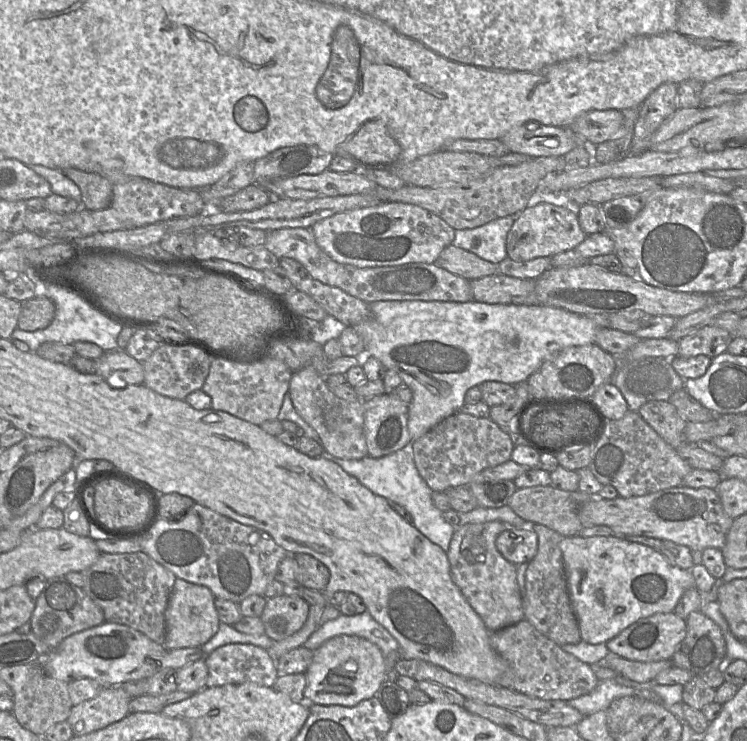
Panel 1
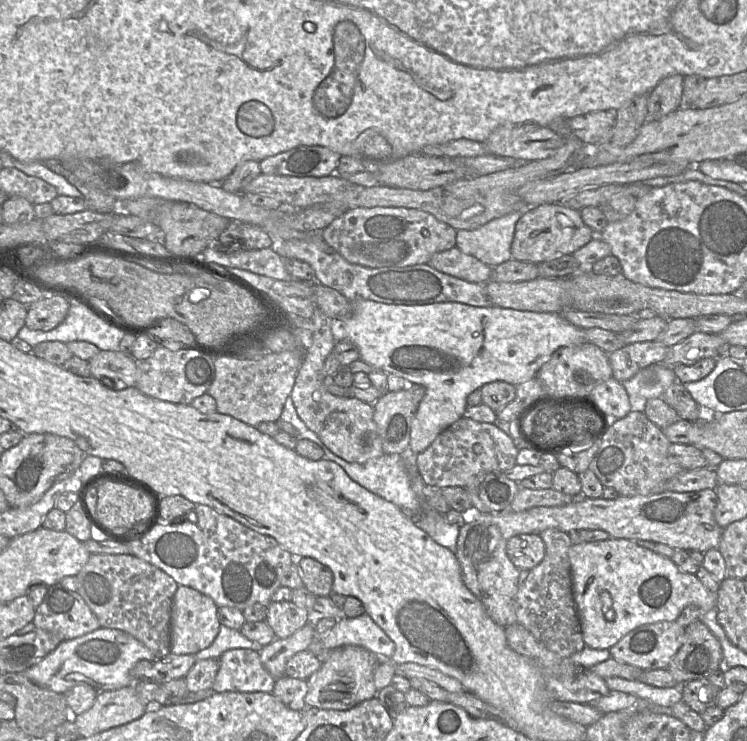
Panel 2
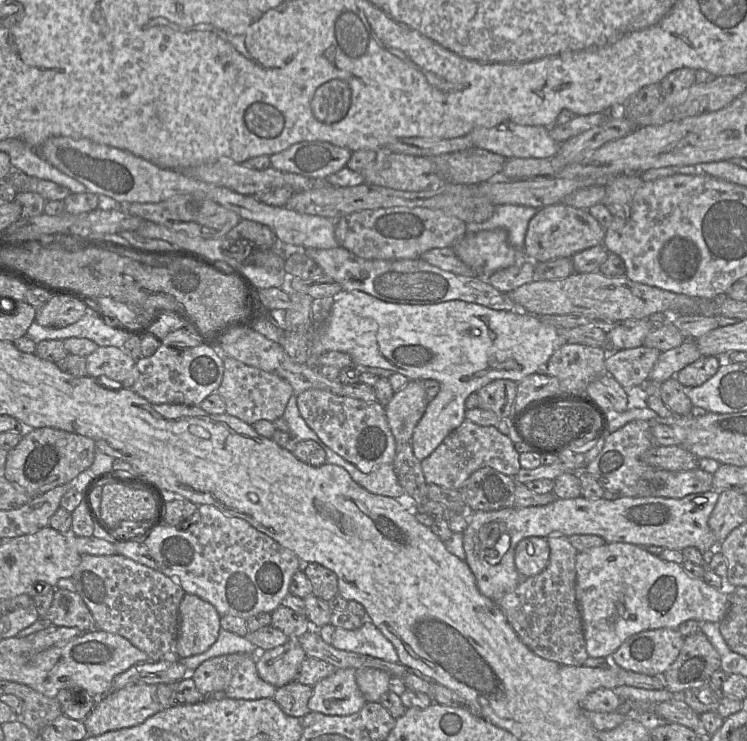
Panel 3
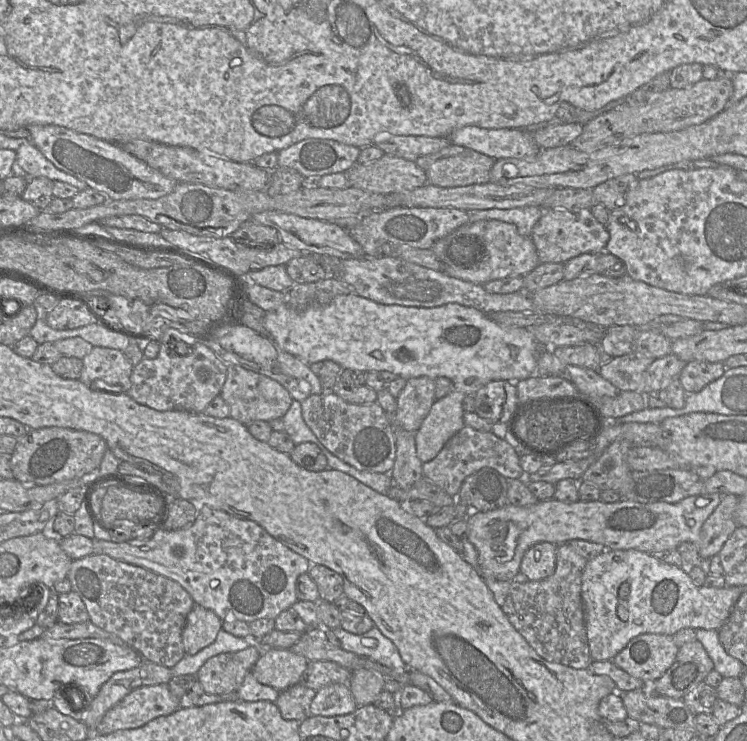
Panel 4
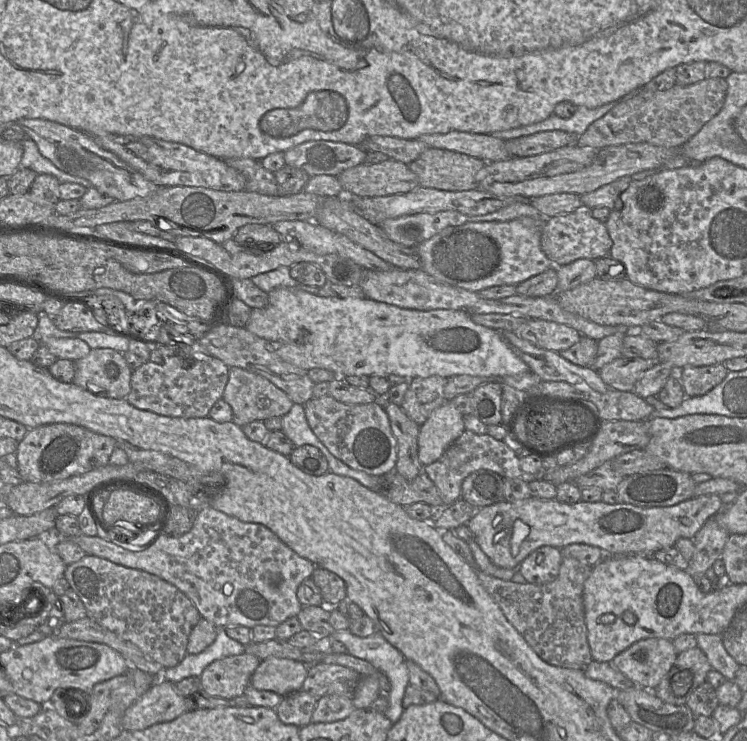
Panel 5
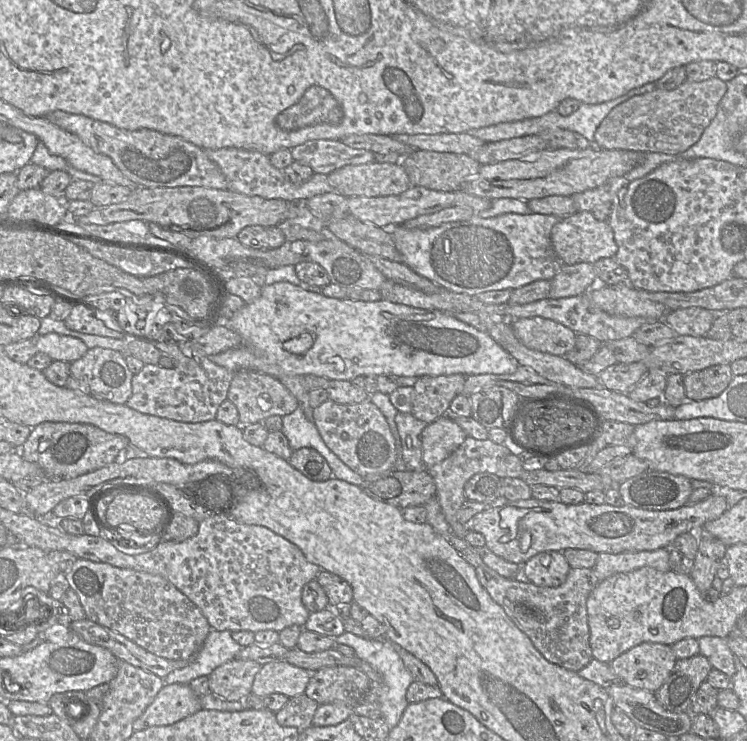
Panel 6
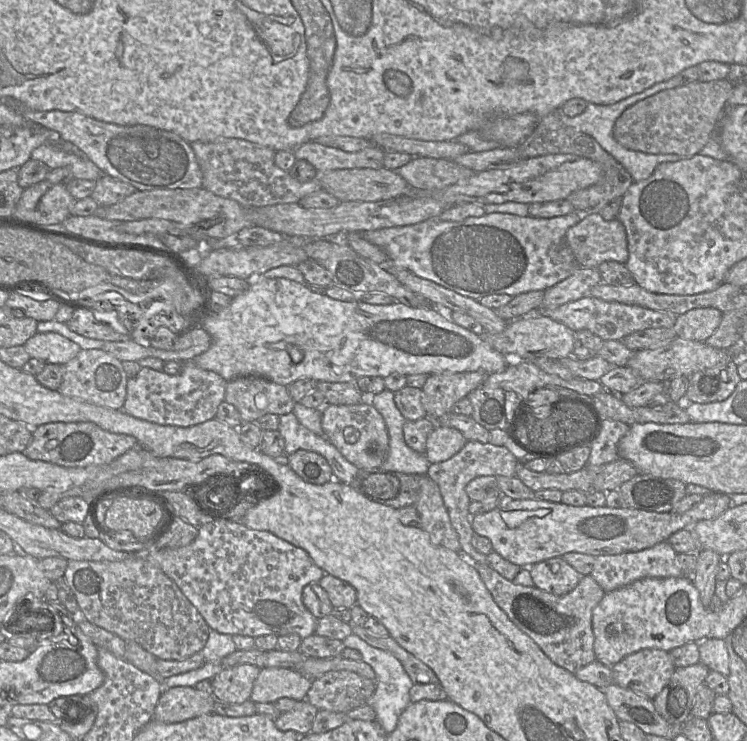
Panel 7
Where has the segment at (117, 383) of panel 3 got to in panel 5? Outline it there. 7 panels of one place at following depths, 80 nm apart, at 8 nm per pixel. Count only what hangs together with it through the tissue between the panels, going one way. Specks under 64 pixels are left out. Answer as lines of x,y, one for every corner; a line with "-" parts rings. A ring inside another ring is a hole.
96,348
74,362
73,383
83,389
114,399
124,399
130,393
133,371
122,353
109,348

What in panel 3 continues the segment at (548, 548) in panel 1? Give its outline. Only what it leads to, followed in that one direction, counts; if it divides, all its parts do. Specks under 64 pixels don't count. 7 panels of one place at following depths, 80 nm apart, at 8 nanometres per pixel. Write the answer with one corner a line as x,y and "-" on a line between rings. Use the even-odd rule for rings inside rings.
550,535
546,540
550,548
547,567
541,573
527,577
497,604
520,640
537,656
567,666
582,666
589,655
576,600
578,551
564,535

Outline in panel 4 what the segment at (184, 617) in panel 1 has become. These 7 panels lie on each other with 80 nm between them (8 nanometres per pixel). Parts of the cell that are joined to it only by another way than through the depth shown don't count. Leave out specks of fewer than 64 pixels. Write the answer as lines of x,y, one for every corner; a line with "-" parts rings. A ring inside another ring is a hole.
195,603
186,617
182,633
185,654
195,655
211,645
222,629
222,620
212,611

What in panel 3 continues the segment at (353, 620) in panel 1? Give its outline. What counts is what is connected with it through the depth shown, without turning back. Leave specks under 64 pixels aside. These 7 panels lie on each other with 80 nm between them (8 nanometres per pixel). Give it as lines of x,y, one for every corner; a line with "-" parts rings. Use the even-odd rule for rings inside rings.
364,617
363,625
356,630
337,627
333,633
332,646
336,649
369,655
392,663
399,662
393,644
369,617

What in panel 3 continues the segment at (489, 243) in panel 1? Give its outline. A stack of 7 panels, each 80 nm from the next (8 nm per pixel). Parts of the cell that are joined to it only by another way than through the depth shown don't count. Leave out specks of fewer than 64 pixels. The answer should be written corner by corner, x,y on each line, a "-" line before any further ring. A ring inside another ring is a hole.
503,204
495,206
492,216
480,223
466,223
467,234
482,230
504,229
508,242
517,250
523,251
525,235
531,218
538,209
529,206

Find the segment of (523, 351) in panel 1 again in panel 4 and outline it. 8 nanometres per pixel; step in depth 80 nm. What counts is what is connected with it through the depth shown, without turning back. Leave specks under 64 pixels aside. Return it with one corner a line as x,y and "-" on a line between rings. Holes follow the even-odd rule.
354,291
335,295
329,304
314,303
302,311
294,310
284,303
266,312
264,327
268,337
281,349
309,365
322,360
332,360
343,369
362,372
385,370
406,380
421,376
450,379
453,390
433,403
420,428
415,432
416,454
422,463
435,458
444,445
465,426
462,403
466,396
475,394
491,381
518,382
531,377
537,372
540,350
551,349
545,348
535,339
531,328
500,326
488,315
472,307
457,303
432,308
390,305
373,301

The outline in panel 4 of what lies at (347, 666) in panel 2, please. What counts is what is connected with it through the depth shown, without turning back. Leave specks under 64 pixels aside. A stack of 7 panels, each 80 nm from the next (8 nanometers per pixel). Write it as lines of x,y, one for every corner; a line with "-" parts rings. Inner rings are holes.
334,683
316,691
310,705
313,716
346,715
357,709
349,684

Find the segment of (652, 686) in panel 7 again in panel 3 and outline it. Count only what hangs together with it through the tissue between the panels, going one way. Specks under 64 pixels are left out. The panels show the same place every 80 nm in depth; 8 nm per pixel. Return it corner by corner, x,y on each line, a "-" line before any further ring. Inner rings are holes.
659,628
645,630
629,637
610,656
611,662
625,670
646,675
663,675
668,667
676,660
684,642
677,629

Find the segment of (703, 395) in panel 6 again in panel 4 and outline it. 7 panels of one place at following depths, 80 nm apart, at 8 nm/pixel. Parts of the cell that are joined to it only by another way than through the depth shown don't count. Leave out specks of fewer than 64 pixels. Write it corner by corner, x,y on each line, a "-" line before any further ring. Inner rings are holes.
691,361
686,363
678,377
686,393
696,393
719,379
724,372
723,363

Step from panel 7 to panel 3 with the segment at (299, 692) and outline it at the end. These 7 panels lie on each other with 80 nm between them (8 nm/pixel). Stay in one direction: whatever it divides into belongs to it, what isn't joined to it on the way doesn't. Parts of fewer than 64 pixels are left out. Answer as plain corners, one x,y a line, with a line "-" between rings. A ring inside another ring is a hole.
289,638
285,644
259,651
255,656
258,675
276,688
296,681
301,663
306,658
299,638

